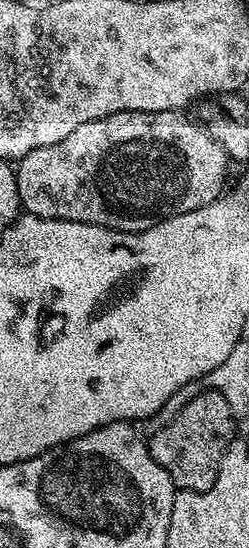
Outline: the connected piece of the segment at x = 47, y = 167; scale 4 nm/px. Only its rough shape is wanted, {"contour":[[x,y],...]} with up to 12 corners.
{"contour":[[125,111],[17,160],[22,211],[146,231],[223,194],[182,111]]}

